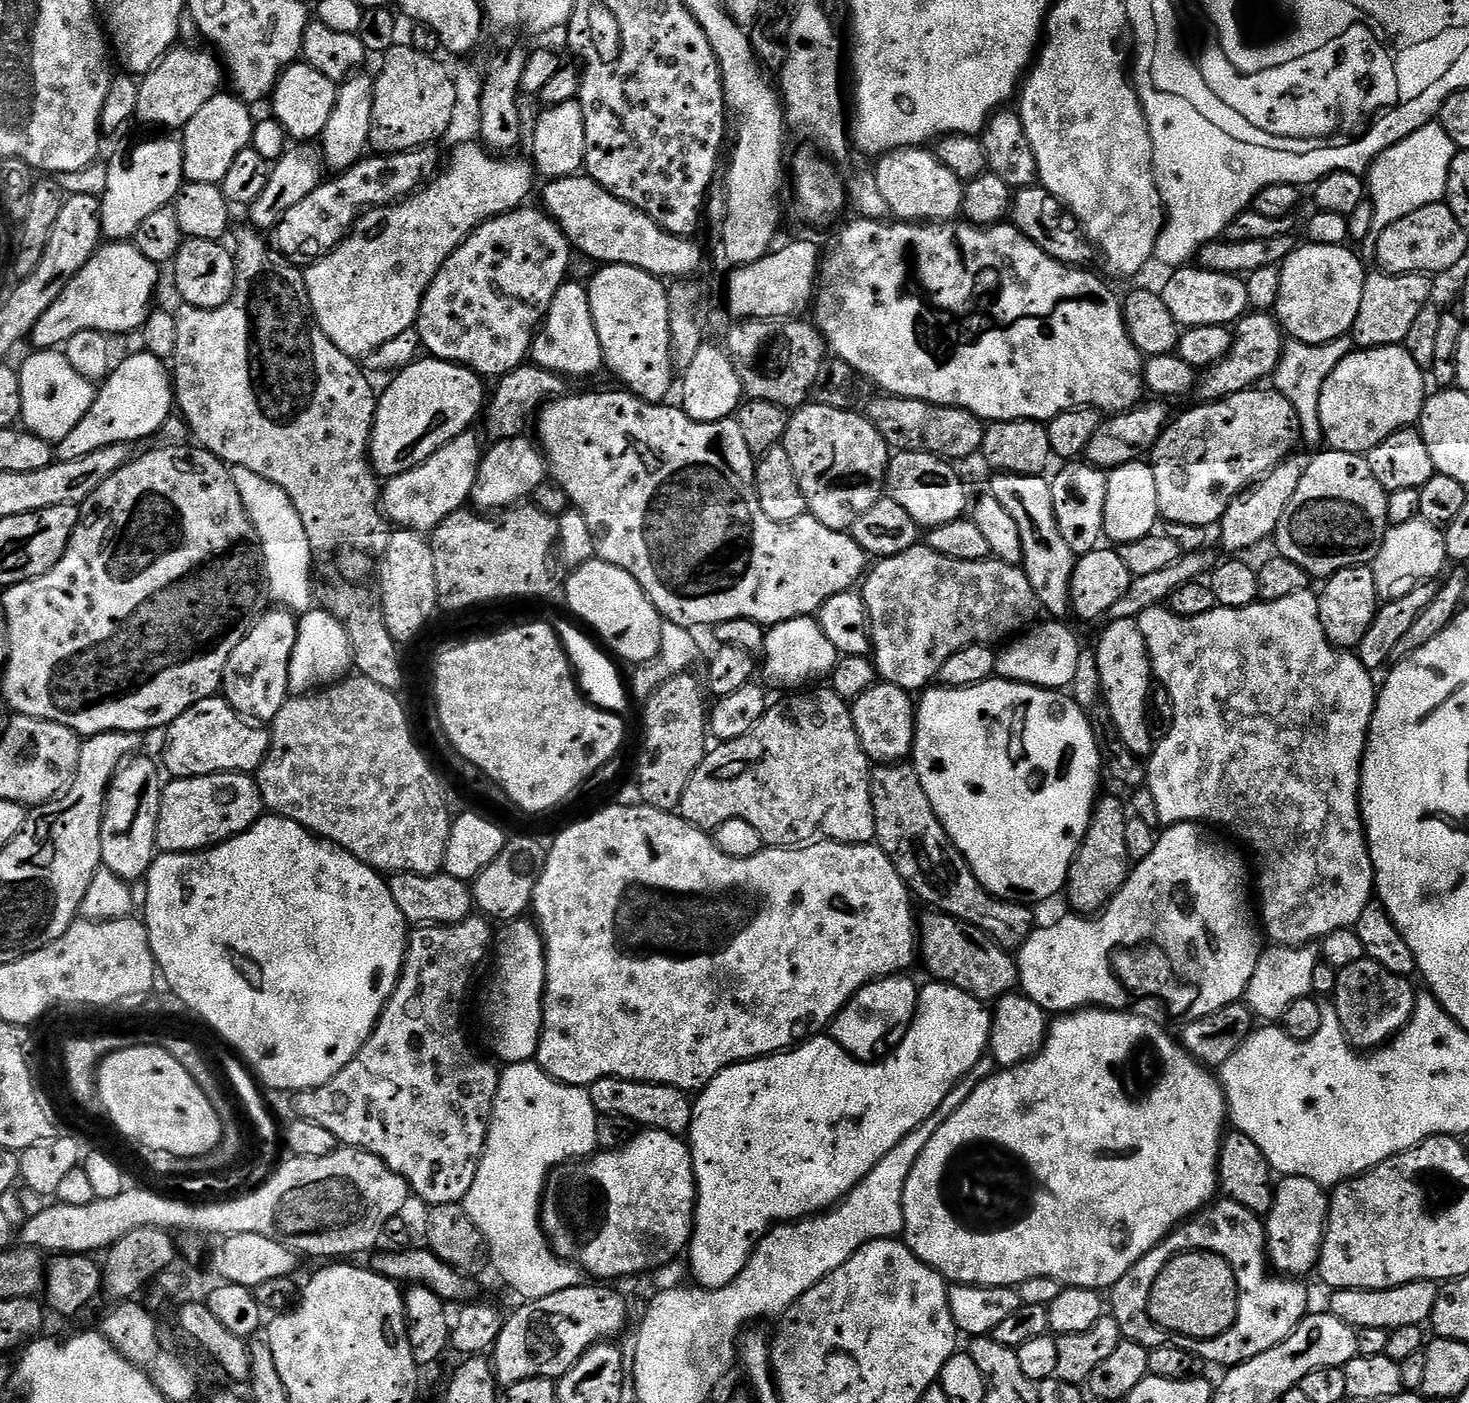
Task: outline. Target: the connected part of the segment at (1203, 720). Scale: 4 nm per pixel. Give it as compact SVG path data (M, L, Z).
M1312 590L1299 592L1298 594L1290 594L1290 598L1278 598L1278 602L1274 602L1273 604L1257 602L1244 608L1221 608L1218 606L1212 612L1198 614L1198 618L1182 618L1178 614L1174 614L1172 609L1167 606L1157 606L1147 609L1142 613L1138 617L1138 623L1142 630L1142 638L1148 647L1148 656L1152 660L1152 670L1155 679L1162 686L1166 686L1166 690L1170 694L1172 705L1174 706L1174 726L1170 730L1170 734L1166 734L1166 738L1159 740L1155 747L1153 747L1151 757L1146 764L1146 787L1150 790L1150 794L1154 794L1154 803L1158 806L1160 824L1171 826L1173 824L1194 824L1203 822L1205 825L1221 824L1224 828L1232 828L1233 834L1236 835L1254 855L1256 855L1256 872L1260 875L1260 904L1258 900L1258 916L1262 921L1262 928L1266 933L1267 939L1269 936L1269 941L1271 941L1273 945L1280 945L1286 948L1303 948L1306 944L1323 940L1326 934L1330 934L1334 930L1355 928L1358 917L1362 915L1362 910L1366 910L1366 906L1373 903L1374 900L1372 859L1368 853L1368 840L1364 837L1364 819L1360 817L1360 767L1364 761L1364 748L1368 744L1368 728L1372 724L1372 715L1376 709L1378 684L1377 681L1372 681L1373 673L1370 669L1366 666L1362 666L1359 655L1353 654L1348 650L1335 648L1335 646L1328 641L1326 634L1322 630L1322 622L1320 621L1320 601L1317 593Z

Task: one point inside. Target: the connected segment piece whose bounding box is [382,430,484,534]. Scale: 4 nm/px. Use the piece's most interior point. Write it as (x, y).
(421, 499)

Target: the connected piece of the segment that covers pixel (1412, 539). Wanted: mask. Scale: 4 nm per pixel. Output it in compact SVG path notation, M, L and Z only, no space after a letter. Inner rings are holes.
M1419 518L1391 525L1382 542L1382 550L1378 550L1378 558L1370 565L1376 583L1376 595L1384 602L1402 598L1402 594L1414 590L1419 584L1435 581L1436 575L1448 563L1444 533L1437 525Z

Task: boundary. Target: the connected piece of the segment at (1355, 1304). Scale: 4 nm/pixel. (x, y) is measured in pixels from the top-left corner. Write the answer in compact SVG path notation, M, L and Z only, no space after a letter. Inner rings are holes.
M1415 1280L1397 1288L1342 1288L1336 1290L1331 1299L1329 1312L1334 1318L1346 1322L1346 1326L1357 1330L1362 1328L1401 1328L1402 1326L1424 1326L1432 1319L1434 1302L1440 1289L1437 1281Z

